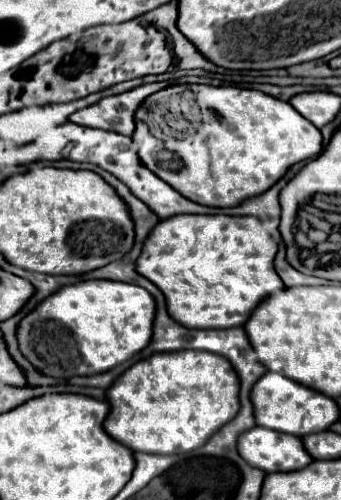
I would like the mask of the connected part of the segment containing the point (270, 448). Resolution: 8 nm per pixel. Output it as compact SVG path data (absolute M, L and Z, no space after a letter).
M255 426L239 436L239 454L255 468L265 472L289 472L305 468L313 458L305 454L301 438Z

